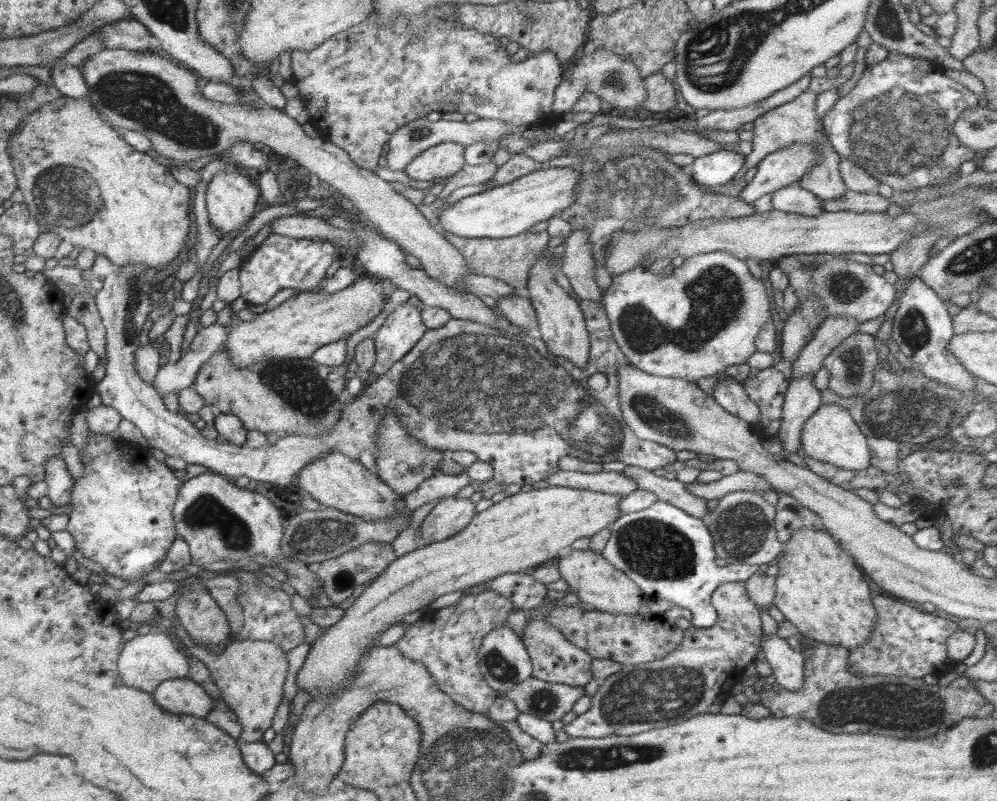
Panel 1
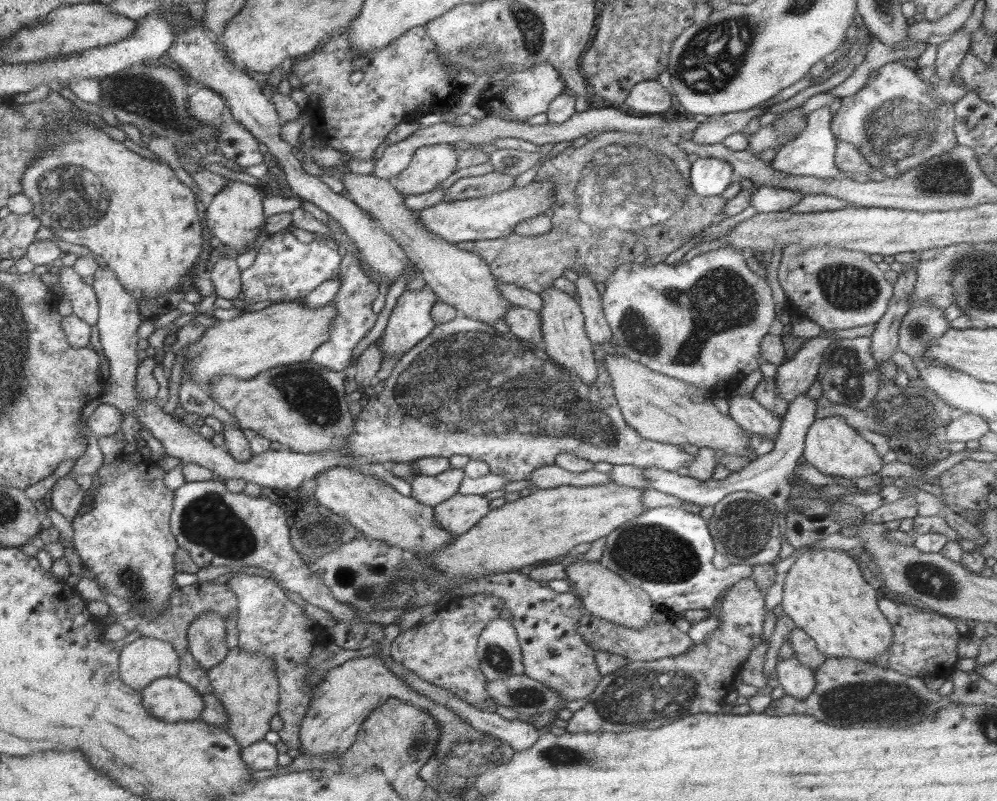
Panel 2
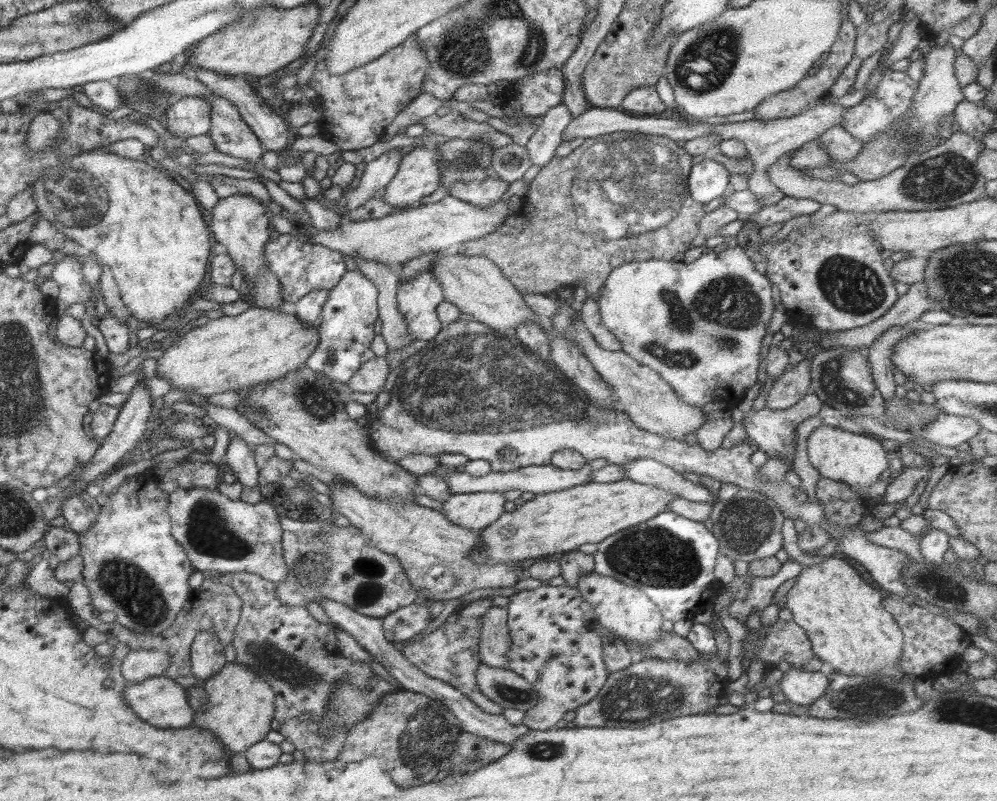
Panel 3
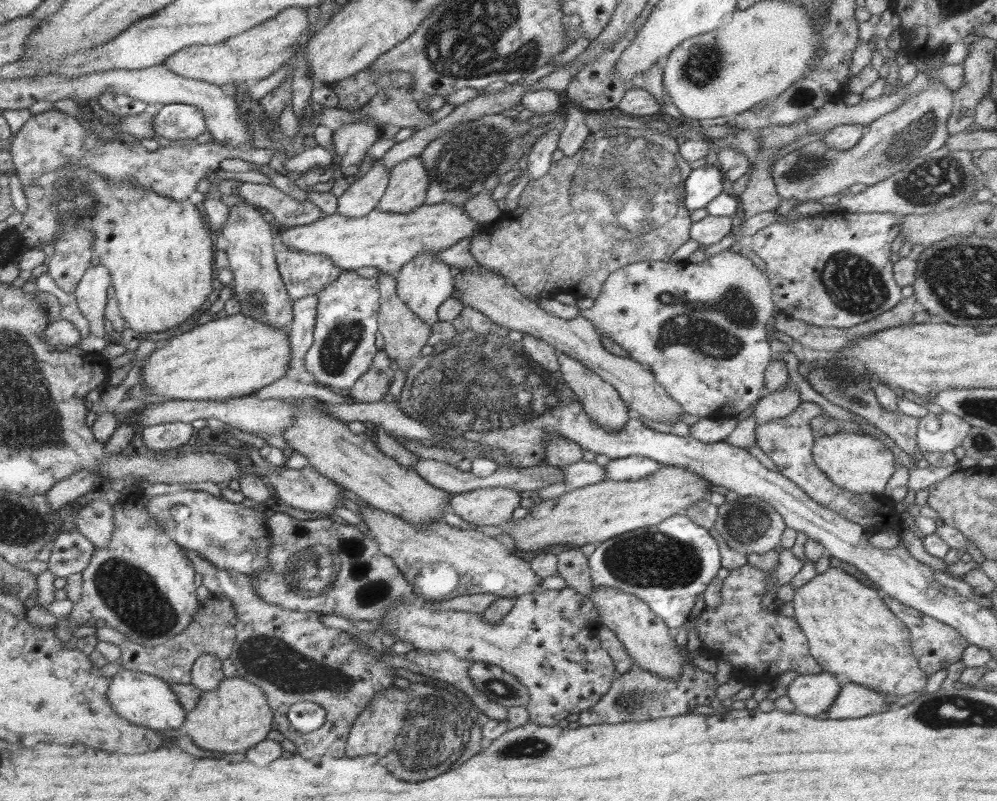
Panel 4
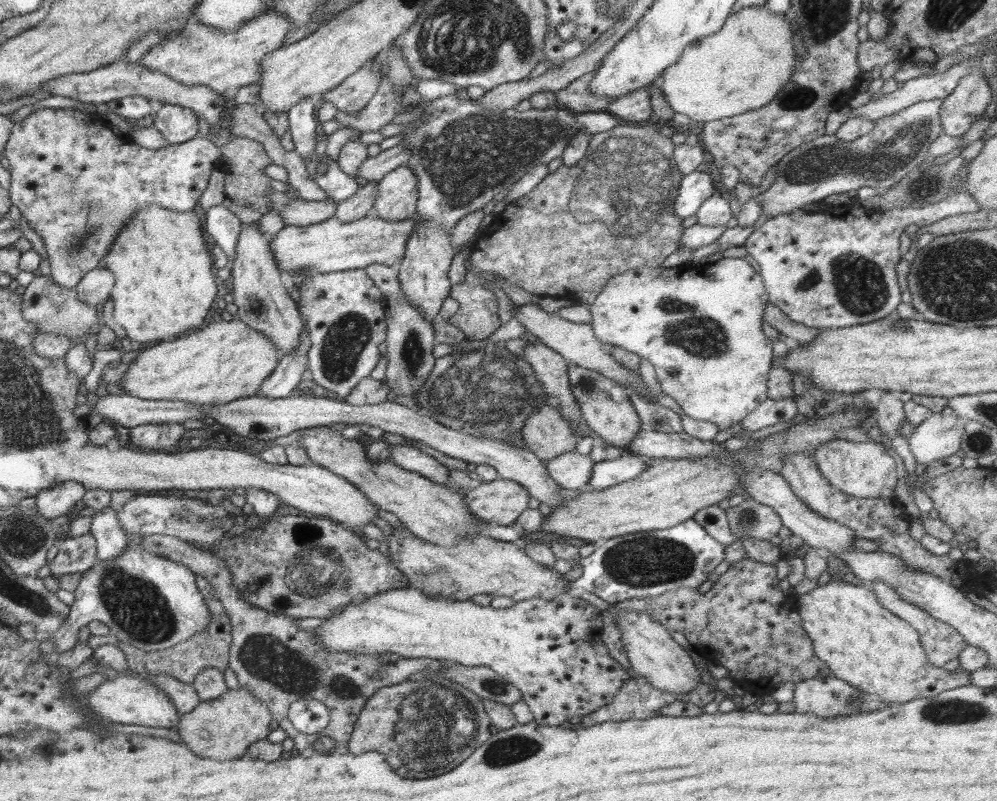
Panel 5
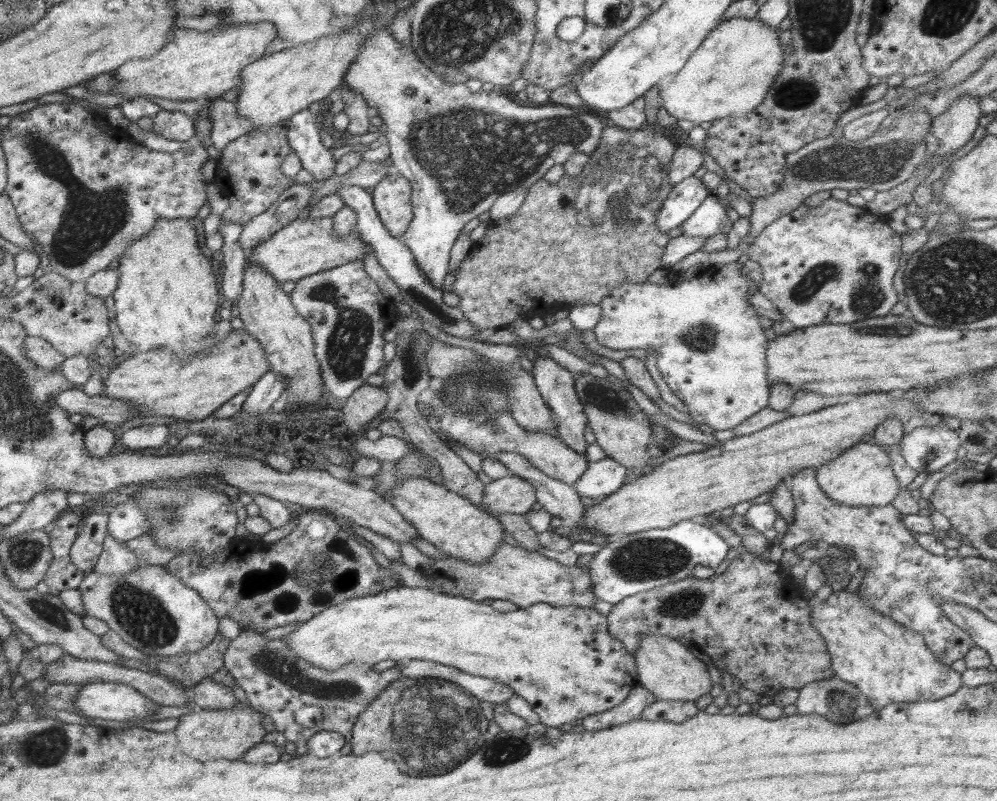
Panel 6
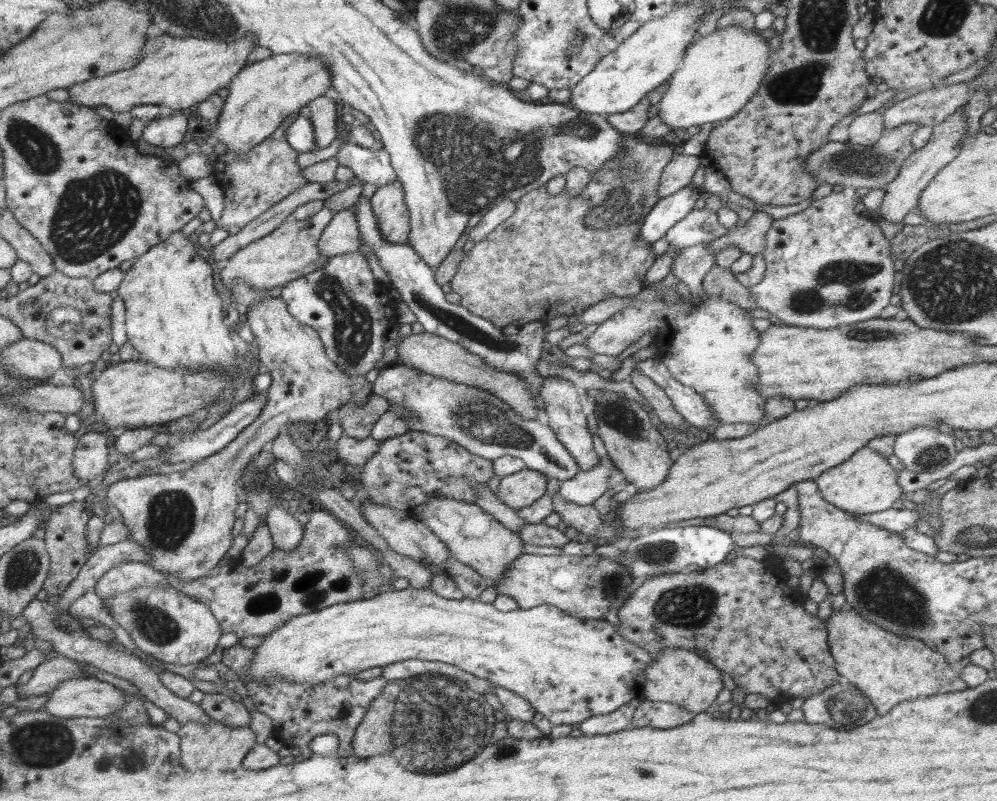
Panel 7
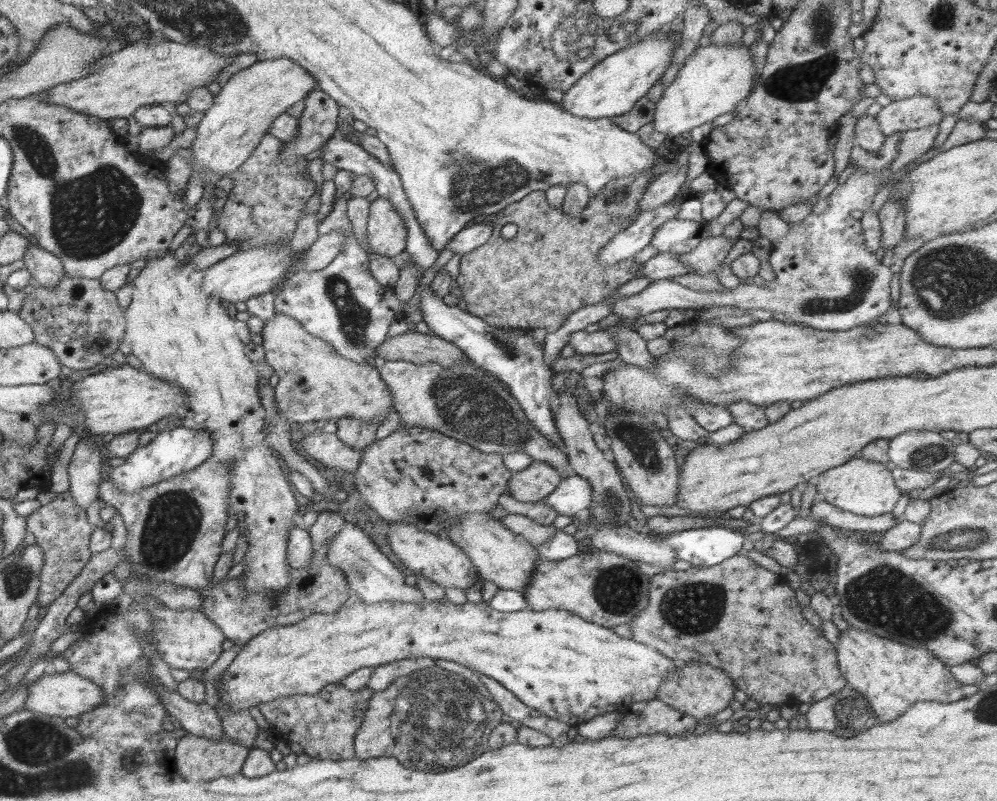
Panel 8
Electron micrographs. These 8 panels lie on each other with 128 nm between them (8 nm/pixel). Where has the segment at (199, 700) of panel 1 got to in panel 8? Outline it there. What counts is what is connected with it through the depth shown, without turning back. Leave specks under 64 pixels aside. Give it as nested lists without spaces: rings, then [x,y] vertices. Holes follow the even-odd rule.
[[[50,668],[38,680],[32,683],[27,682],[25,685],[28,688],[26,691],[28,695],[26,695],[22,711],[28,710],[34,714],[44,714],[64,720],[90,713],[104,702],[104,694],[96,684],[72,671],[57,673]]]

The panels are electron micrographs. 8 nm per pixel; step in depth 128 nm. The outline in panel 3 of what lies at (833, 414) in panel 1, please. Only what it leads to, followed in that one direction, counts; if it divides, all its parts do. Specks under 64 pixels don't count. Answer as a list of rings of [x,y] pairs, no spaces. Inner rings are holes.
[[[819,426],[807,438],[807,454],[812,466],[819,474],[830,481],[860,486],[868,494],[874,494],[883,486],[888,472],[887,443],[875,437],[868,437],[862,432],[852,433],[840,427]]]

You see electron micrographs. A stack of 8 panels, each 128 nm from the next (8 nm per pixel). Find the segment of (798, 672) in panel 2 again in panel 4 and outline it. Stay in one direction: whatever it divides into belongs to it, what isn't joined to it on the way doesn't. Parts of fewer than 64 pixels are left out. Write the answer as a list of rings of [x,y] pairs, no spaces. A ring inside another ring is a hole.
[[[823,671],[799,675],[788,684],[786,696],[796,705],[795,713],[826,720],[826,712],[834,704],[840,690],[836,675]]]

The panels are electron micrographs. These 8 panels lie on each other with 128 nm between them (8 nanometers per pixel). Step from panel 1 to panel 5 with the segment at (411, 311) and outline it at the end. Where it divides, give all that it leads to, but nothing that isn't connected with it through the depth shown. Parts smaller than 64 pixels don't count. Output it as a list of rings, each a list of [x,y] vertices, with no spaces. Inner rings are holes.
[[[411,86],[401,94],[403,112],[421,106],[424,108],[424,114],[417,121],[411,122],[416,126],[412,131],[398,134],[403,138],[400,145],[406,145],[411,150],[406,166],[414,171],[418,179],[418,203],[414,216],[416,227],[410,239],[406,241],[404,258],[396,268],[402,292],[426,314],[426,318],[433,321],[451,291],[448,272],[455,256],[455,250],[451,246],[451,236],[458,221],[472,212],[482,210],[496,194],[500,194],[505,188],[520,180],[530,167],[540,163],[547,165],[554,158],[561,156],[569,140],[580,133],[580,130],[582,133],[590,132],[576,120],[573,111],[558,105],[546,109],[532,107],[522,112],[516,107],[490,111],[482,108],[476,100],[460,101],[452,93],[434,101],[426,101],[420,99],[420,93],[416,89],[416,86]]]

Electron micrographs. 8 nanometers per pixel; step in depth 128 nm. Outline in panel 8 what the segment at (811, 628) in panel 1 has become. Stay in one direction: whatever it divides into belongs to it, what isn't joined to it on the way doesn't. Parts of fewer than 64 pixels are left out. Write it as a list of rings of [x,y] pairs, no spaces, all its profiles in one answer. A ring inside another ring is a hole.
[[[848,626],[845,633],[839,634],[839,643],[835,649],[840,672],[848,687],[868,700],[882,724],[902,716],[916,702],[952,704],[970,698],[981,689],[980,685],[957,682],[949,667],[942,664],[928,649],[906,646],[852,626]]]

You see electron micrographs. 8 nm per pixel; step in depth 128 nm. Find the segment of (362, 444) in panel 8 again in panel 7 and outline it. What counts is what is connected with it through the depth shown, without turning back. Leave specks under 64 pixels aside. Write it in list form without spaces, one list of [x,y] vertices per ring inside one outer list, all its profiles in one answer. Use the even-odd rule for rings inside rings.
[[[373,394],[362,405],[356,403],[343,404],[339,409],[338,423],[343,432],[350,438],[365,439],[370,437],[370,431],[376,421],[389,410],[389,402],[383,396]]]

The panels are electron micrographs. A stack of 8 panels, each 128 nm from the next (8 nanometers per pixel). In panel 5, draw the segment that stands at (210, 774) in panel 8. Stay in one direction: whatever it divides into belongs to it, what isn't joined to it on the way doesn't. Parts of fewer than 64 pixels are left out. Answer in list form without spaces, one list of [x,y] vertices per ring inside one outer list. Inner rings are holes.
[[[240,687],[238,690],[229,689],[226,694],[214,700],[200,701],[190,713],[180,714],[176,730],[181,736],[182,744],[198,758],[225,762],[245,757],[254,742],[265,740],[271,732],[272,720],[270,710],[248,690]]]

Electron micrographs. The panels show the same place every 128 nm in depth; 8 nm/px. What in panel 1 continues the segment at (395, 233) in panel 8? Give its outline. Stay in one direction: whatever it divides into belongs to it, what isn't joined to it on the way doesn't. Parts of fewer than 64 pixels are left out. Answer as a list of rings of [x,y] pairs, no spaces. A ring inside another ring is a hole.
[[[441,142],[423,150],[405,168],[406,174],[420,182],[439,181],[454,176],[464,164],[465,146],[457,142]]]

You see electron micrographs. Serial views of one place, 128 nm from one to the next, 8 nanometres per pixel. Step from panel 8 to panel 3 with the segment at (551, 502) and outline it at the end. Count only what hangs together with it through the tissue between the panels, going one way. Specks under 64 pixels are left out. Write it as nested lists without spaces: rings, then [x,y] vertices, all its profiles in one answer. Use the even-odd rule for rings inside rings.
[[[639,458],[622,464],[628,480],[658,487],[692,502],[713,502],[713,494],[702,484],[694,484],[673,468],[654,460]]]

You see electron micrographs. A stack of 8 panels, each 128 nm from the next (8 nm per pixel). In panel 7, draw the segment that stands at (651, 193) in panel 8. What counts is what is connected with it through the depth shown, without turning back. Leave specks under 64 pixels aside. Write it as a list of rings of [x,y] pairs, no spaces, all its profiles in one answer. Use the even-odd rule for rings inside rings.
[[[684,153],[674,154],[670,162],[663,168],[663,173],[657,186],[658,198],[668,198],[670,194],[678,192],[685,186],[690,186],[696,169],[705,163],[701,157],[688,156]]]

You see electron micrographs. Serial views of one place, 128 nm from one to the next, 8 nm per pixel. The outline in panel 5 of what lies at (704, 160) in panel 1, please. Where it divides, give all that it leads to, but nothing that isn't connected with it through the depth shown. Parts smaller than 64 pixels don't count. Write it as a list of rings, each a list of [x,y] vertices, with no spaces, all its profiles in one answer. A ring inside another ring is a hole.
[[[694,171],[682,177],[677,196],[672,204],[674,216],[680,220],[696,215],[702,203],[714,194],[714,183],[709,171]]]

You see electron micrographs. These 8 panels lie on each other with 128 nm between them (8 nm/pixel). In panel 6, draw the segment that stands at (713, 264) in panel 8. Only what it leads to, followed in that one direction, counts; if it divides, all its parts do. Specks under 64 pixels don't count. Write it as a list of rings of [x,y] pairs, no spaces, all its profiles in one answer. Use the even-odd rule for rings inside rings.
[[[914,107],[912,110],[891,108],[888,116],[870,138],[851,141],[844,137],[835,138],[828,135],[806,143],[802,148],[786,156],[785,181],[781,187],[764,198],[755,198],[751,203],[752,215],[748,218],[750,220],[748,235],[753,240],[758,238],[758,234],[765,230],[766,226],[783,215],[792,213],[802,206],[808,197],[822,190],[842,188],[856,192],[863,188],[871,188],[880,192],[902,184],[929,156],[925,136],[931,130],[931,121],[929,112],[922,107]]]

